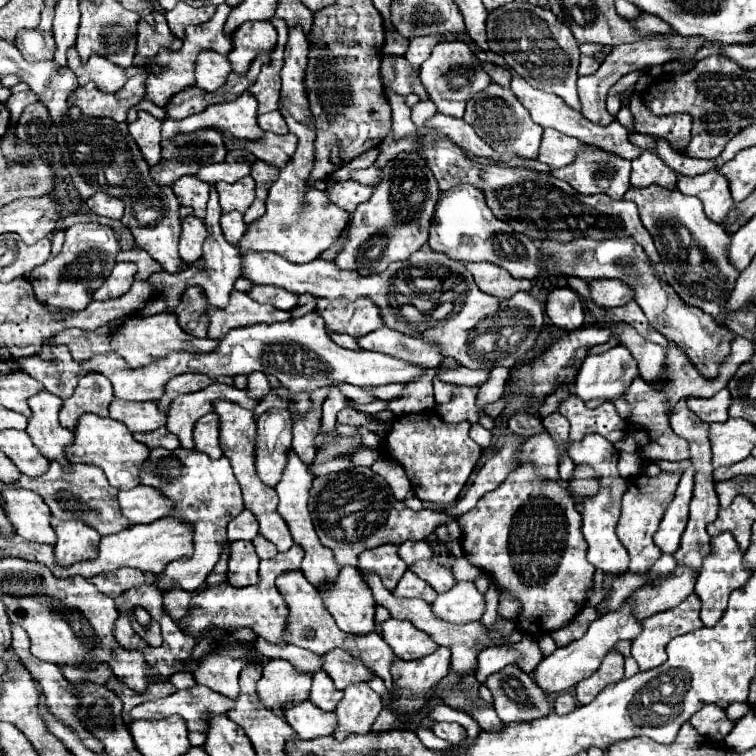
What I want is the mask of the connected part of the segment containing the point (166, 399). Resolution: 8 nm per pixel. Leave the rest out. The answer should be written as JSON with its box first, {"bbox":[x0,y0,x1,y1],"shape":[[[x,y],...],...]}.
{"bbox":[158,372,218,410],"shape":[[[190,372],[190,374],[180,374],[180,376],[174,376],[168,384],[166,384],[166,392],[162,396],[162,400],[158,402],[160,410],[168,410],[170,402],[174,402],[180,394],[190,394],[190,392],[198,392],[206,386],[210,386],[212,382],[218,382],[218,380],[212,380],[200,372]]]}

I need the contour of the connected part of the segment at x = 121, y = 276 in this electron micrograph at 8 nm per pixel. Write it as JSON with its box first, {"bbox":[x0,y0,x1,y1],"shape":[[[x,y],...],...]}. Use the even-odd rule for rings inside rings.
{"bbox":[94,262,136,300],"shape":[[[132,262],[116,264],[104,286],[96,290],[94,300],[110,300],[110,298],[118,298],[120,294],[126,294],[128,286],[132,286],[134,282],[134,274],[136,274],[136,264]]]}

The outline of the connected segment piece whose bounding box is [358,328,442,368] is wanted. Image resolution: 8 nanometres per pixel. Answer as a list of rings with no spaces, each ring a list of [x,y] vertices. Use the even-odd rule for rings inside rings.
[[[380,328],[374,330],[362,338],[358,338],[358,344],[362,350],[374,350],[382,352],[394,358],[400,358],[404,362],[412,362],[412,366],[426,366],[436,368],[442,362],[442,354],[436,350],[436,346],[424,342],[422,338],[404,336],[402,332]]]

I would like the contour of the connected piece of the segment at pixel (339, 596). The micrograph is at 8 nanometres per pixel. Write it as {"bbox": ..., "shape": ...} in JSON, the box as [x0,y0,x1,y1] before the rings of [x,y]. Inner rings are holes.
{"bbox":[320,568,376,634],"shape":[[[342,568],[338,580],[322,588],[320,596],[340,630],[350,634],[368,634],[374,630],[376,602],[368,584],[354,568]]]}

